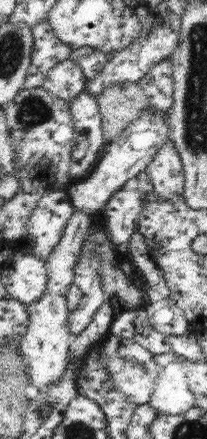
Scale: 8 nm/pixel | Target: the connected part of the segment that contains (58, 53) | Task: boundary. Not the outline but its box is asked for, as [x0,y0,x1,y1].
[24,19,73,89]

